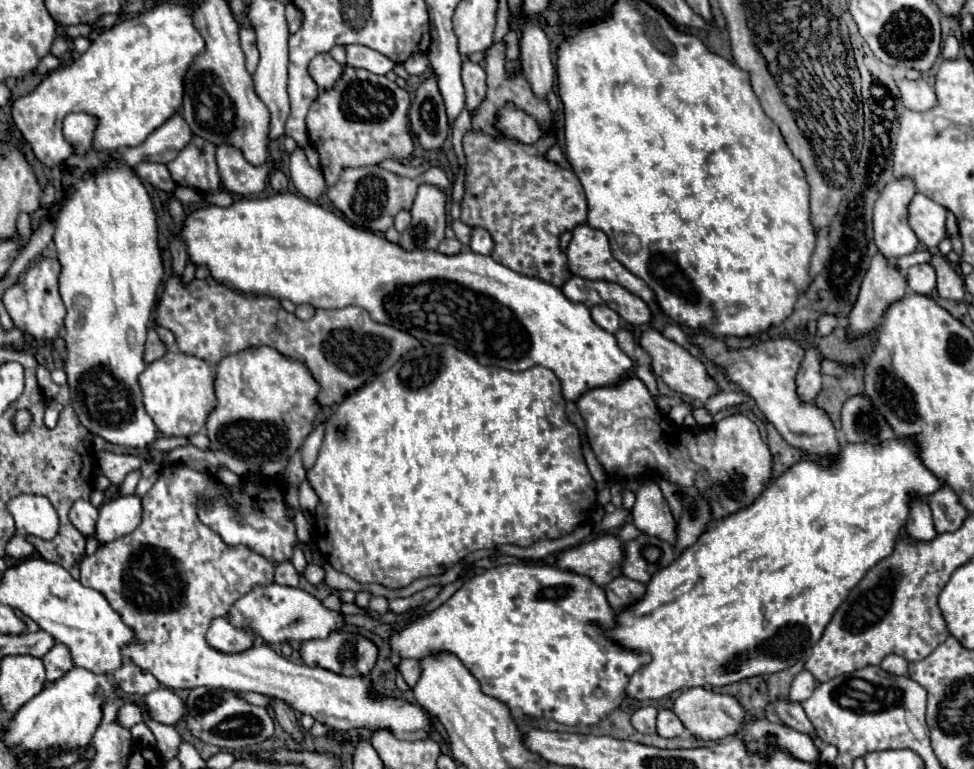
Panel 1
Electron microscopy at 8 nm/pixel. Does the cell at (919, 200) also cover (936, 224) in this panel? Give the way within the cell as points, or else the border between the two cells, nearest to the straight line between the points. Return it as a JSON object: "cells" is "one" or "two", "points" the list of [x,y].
{"cells":"one","points":[[926,214]]}

